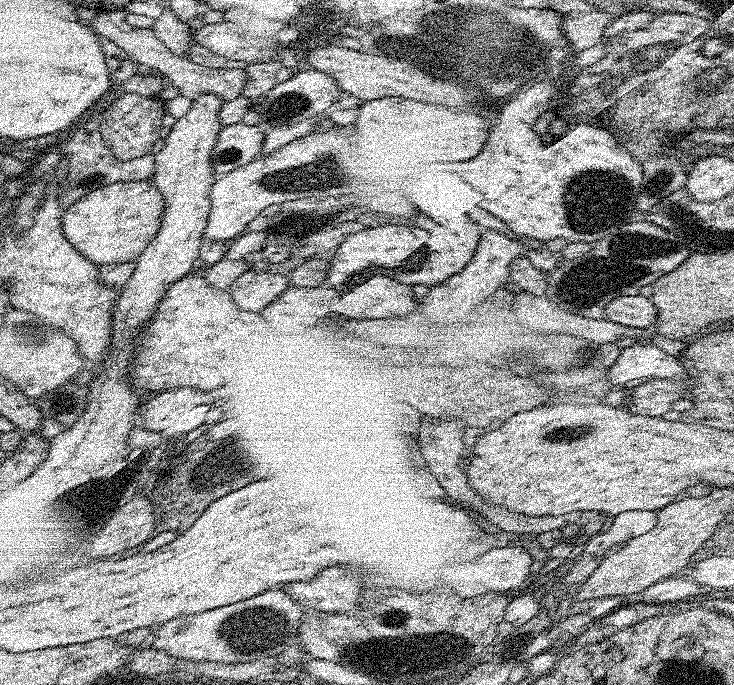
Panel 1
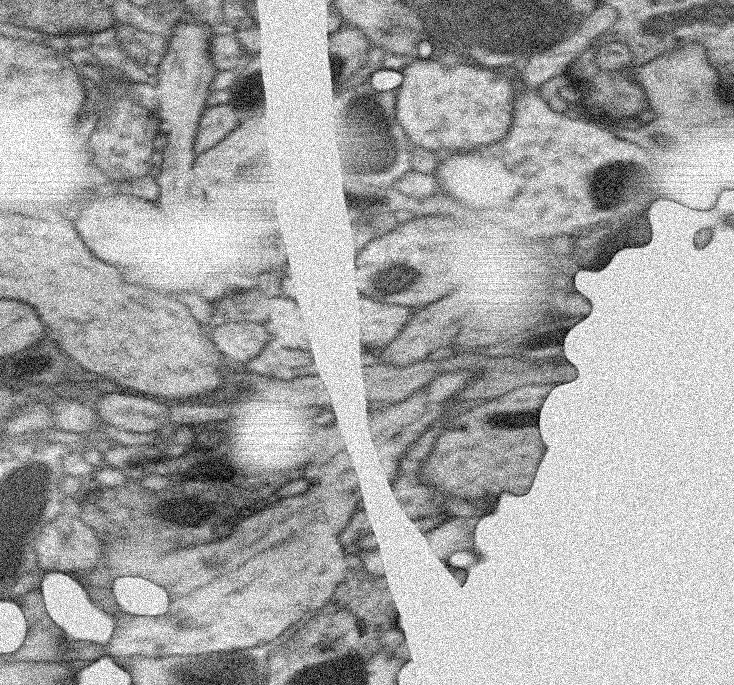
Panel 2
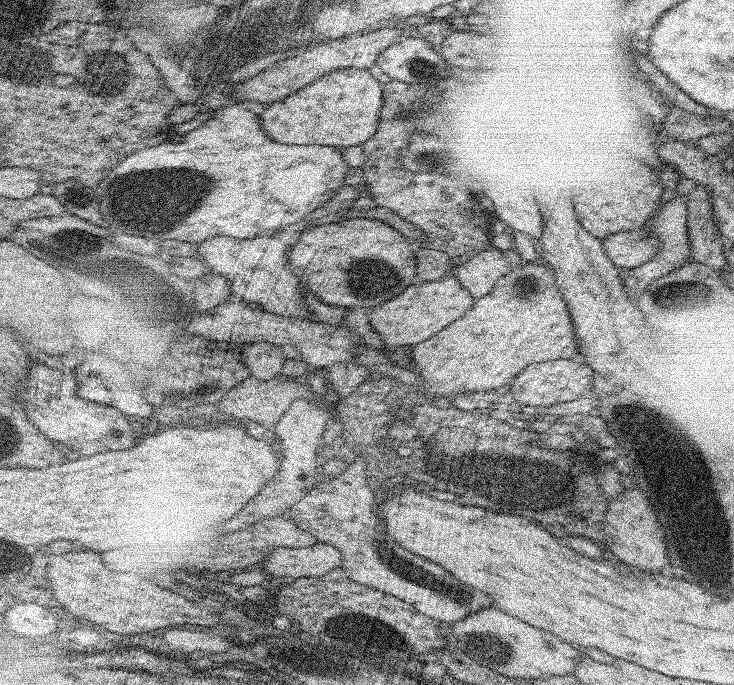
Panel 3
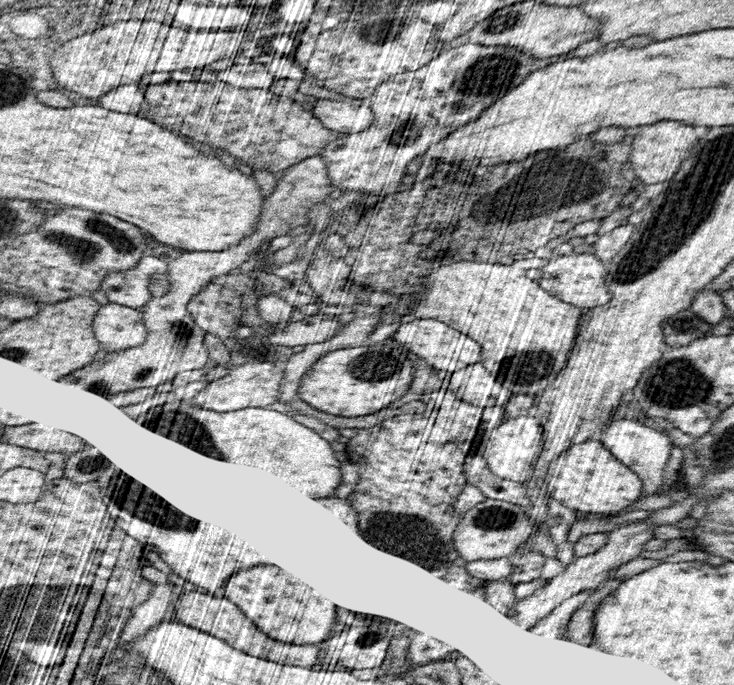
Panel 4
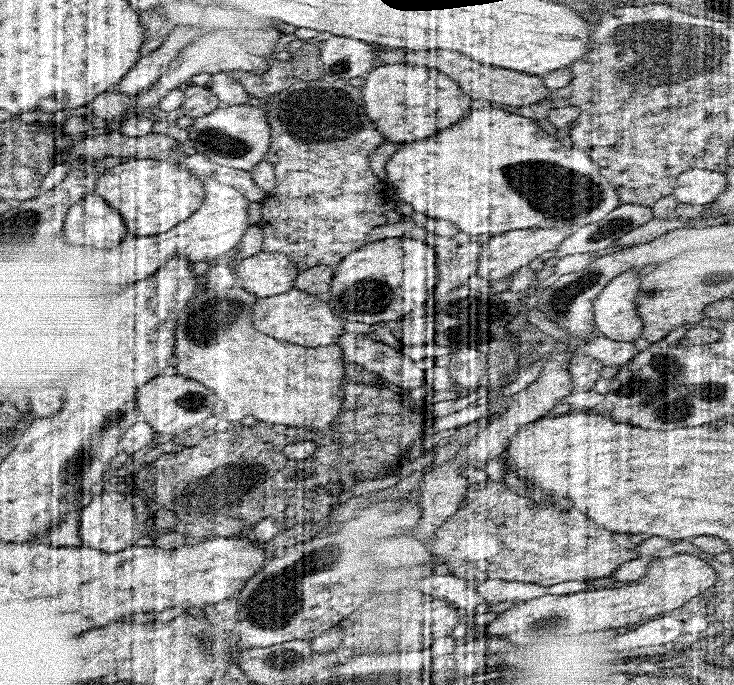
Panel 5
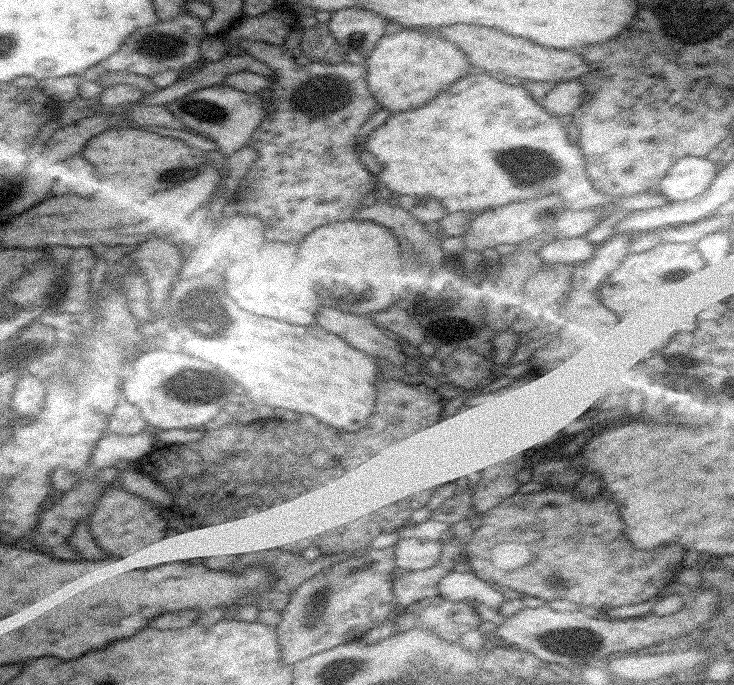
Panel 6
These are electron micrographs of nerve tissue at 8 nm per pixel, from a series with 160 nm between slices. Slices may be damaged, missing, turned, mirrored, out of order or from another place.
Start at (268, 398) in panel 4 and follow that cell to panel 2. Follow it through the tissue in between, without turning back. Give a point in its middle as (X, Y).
(431, 330)

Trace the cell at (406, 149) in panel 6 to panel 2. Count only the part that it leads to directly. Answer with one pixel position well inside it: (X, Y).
(559, 175)

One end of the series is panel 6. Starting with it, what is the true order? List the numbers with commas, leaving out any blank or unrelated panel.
6, 5, 4, 3, 1, 2

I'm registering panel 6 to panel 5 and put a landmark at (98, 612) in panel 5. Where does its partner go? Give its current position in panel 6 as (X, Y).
(129, 628)

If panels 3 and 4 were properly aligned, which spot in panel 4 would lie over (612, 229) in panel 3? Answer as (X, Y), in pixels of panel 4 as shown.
(604, 451)

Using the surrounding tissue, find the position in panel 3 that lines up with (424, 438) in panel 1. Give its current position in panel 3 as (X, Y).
(320, 443)

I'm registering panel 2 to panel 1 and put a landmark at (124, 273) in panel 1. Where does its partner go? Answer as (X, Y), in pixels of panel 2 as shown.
(127, 276)

